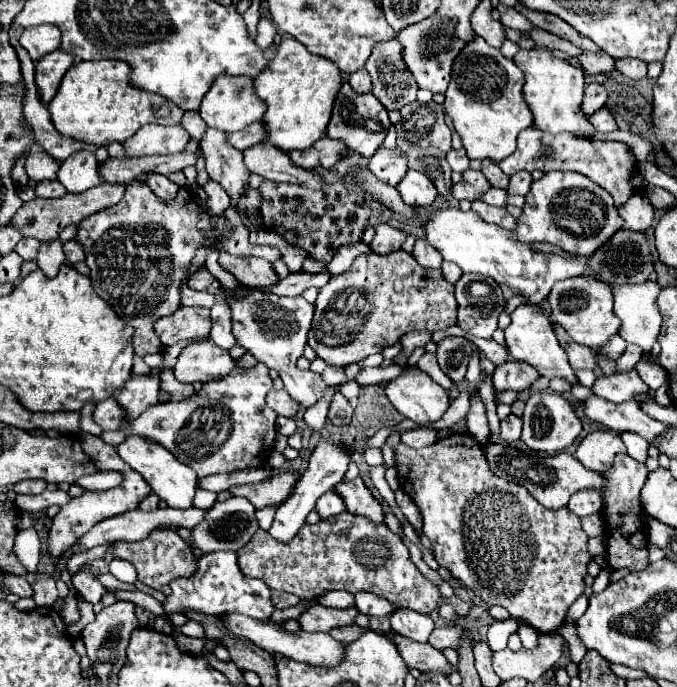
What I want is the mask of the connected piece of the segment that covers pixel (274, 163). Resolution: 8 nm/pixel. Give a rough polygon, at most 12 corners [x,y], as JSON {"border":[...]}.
{"border":[[258,143],[244,153],[248,171],[264,179],[322,189],[314,173],[288,153]]}

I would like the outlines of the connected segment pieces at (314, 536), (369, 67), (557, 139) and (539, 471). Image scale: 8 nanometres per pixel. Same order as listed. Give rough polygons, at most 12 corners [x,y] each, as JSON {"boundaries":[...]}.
{"boundaries":[[[350,513],[290,543],[256,531],[246,577],[306,601],[370,591],[426,615],[438,587],[386,525]],[[398,39],[376,43],[366,61],[372,95],[386,111],[416,99]],[[546,133],[518,135],[506,175],[578,171],[616,207],[636,191],[624,143]],[[502,441],[484,445],[496,475],[548,509],[604,477],[576,457],[536,457]]]}

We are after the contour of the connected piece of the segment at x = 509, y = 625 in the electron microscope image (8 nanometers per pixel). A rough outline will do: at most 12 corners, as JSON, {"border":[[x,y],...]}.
{"border":[[512,619],[496,621],[488,629],[492,651],[507,647],[508,639],[518,631]]}

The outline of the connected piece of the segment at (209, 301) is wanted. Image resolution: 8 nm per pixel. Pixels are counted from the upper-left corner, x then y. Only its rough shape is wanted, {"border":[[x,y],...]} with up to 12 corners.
{"border":[[185,277],[180,289],[182,306],[212,308],[215,296],[203,291],[188,288]]}

